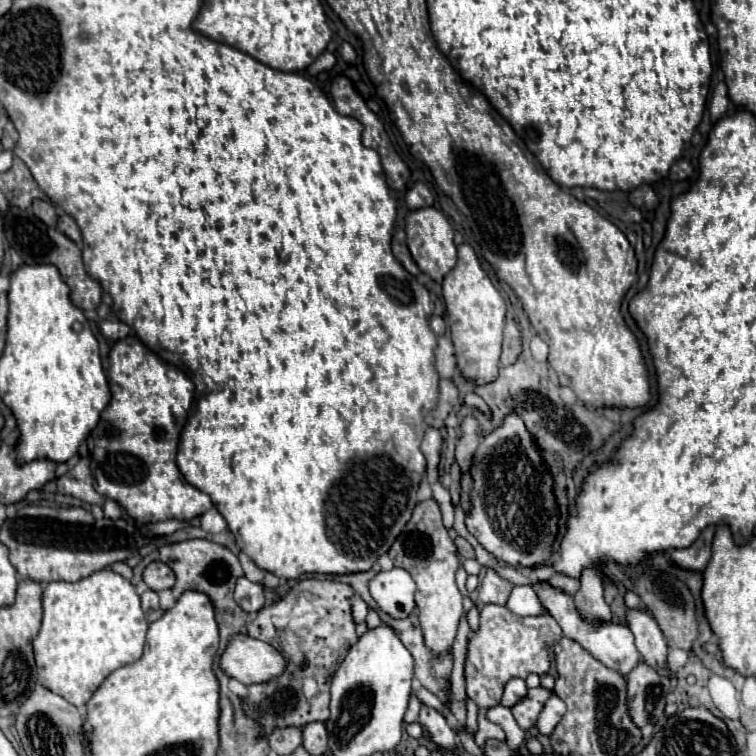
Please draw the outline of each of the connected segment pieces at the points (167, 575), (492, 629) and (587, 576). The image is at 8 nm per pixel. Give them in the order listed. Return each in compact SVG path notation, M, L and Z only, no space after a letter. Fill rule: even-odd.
M150 562L146 566L146 570L144 570L144 582L152 590L160 592L160 590L166 590L166 588L172 588L174 586L176 574L164 562Z
M488 604L480 610L480 626L470 636L468 656L466 656L466 694L478 706L478 734L476 740L496 738L494 724L486 720L486 710L500 704L502 690L512 678L526 678L528 674L546 674L550 668L548 646L562 638L558 622L550 614L540 616L516 616L506 606ZM484 734L484 738L480 736Z
M584 568L580 574L580 588L574 596L576 606L584 618L610 620L610 608L604 602L604 582L596 568Z

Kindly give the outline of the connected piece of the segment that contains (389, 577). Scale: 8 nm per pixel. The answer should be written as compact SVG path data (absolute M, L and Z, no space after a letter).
M392 568L388 572L378 572L370 580L370 594L378 608L392 618L406 618L414 610L416 584L410 574L402 568Z

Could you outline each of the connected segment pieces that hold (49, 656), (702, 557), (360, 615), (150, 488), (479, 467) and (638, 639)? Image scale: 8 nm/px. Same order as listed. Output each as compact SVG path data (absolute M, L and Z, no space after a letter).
M104 568L78 582L50 582L42 596L44 618L38 636L34 638L34 656L38 668L38 682L44 684L54 694L66 698L86 716L86 702L98 690L98 686L120 666L132 664L142 656L144 636L148 630L148 620L140 608L140 596L136 588L124 580L120 574Z
M710 524L700 532L700 536L696 538L696 542L692 546L672 548L668 554L670 560L686 570L704 570L710 560L710 546L712 546L714 530L716 530L716 526Z
M354 596L352 598L352 616L354 616L354 622L356 624L358 622L364 622L366 614L368 614L368 604L360 596Z
M132 338L118 340L110 350L110 402L100 414L98 426L92 430L94 450L92 450L92 474L96 478L96 490L102 496L116 500L136 522L154 524L162 520L192 520L212 508L212 500L206 492L200 492L186 482L176 466L176 452L180 442L180 432L186 422L188 408L194 398L194 382L170 362L162 362L152 350L146 350L142 342Z
M518 412L506 414L502 424L486 434L470 460L470 476L474 478L470 486L470 512L466 516L468 532L498 560L514 568L534 568L546 564L552 556L552 546L558 536L560 508L554 496L554 476L548 470L536 438L526 430L522 416Z
M630 608L626 612L626 624L634 634L634 642L642 660L654 666L660 674L668 674L668 664L666 664L668 644L654 616L648 610Z

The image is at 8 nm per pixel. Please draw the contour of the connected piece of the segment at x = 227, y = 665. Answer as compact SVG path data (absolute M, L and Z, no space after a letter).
M236 634L220 658L220 668L244 684L262 684L282 674L286 660L274 646L248 634Z

